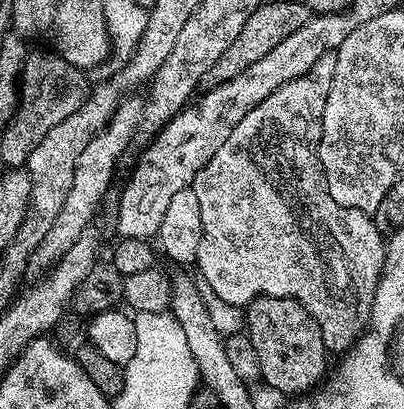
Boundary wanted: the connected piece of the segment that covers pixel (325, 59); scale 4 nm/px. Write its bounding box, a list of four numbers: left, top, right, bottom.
[192,53,386,355]

